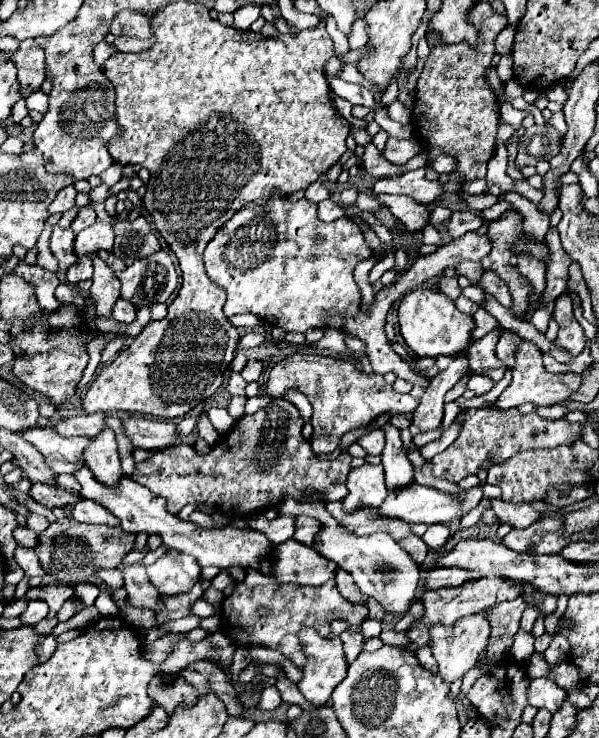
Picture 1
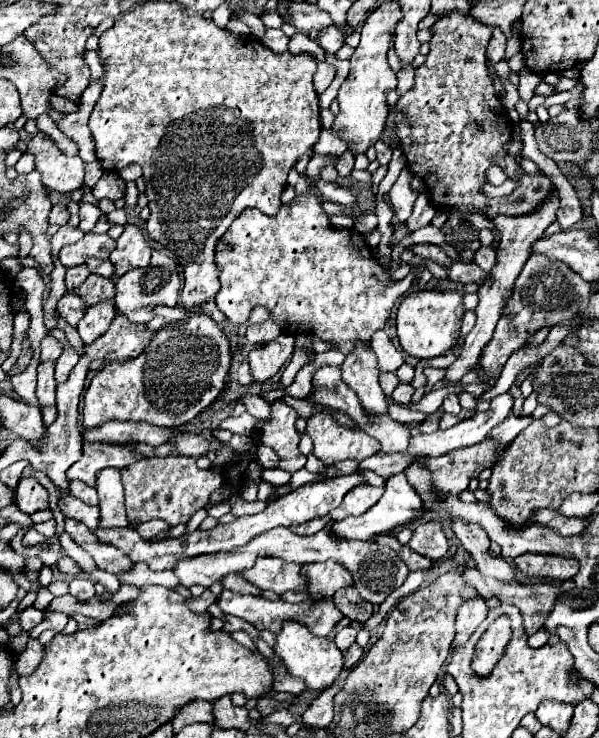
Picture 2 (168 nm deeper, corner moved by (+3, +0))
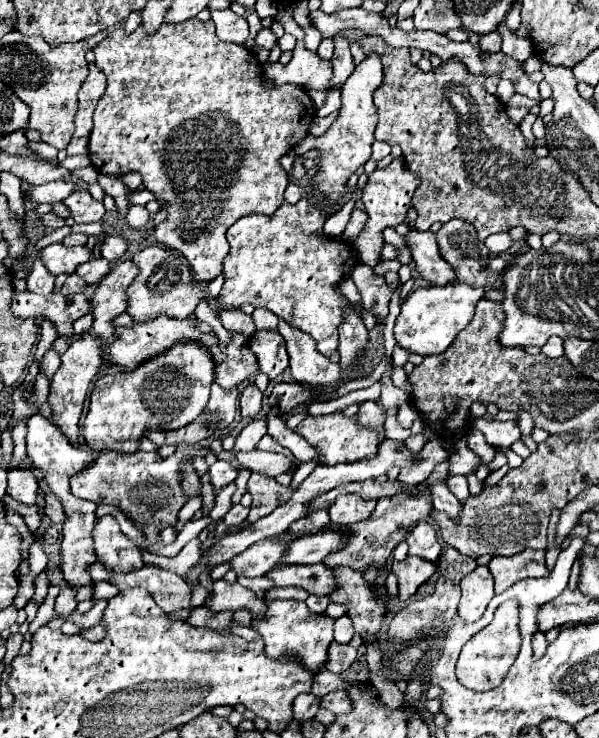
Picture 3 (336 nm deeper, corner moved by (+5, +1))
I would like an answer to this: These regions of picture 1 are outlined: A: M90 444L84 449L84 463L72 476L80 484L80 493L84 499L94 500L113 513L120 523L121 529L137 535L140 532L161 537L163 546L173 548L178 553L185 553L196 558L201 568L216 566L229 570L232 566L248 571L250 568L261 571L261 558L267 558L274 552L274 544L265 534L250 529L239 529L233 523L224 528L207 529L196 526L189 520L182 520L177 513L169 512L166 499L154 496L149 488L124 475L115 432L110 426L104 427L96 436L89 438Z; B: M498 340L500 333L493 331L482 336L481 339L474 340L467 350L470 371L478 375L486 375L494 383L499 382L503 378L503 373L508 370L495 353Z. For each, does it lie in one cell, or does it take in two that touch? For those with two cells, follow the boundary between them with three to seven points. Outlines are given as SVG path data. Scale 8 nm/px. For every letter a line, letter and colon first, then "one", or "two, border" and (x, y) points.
A: two, border (83, 463), (99, 482), (107, 486), (113, 486), (124, 475)
B: one

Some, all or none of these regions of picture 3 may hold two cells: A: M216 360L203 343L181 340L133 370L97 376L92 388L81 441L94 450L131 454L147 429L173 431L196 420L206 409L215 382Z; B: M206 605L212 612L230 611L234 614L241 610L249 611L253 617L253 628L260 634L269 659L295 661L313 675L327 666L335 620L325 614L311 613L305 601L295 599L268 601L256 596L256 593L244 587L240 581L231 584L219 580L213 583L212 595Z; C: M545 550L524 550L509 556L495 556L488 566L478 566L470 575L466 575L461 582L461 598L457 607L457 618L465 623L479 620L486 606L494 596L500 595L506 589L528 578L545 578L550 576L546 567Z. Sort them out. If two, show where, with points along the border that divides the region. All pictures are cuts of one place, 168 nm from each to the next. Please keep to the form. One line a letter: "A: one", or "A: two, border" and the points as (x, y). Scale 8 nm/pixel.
A: one
B: two, border (266, 600), (264, 617), (253, 619)
C: two, border (487, 566), (493, 580), (492, 587), (495, 595)

